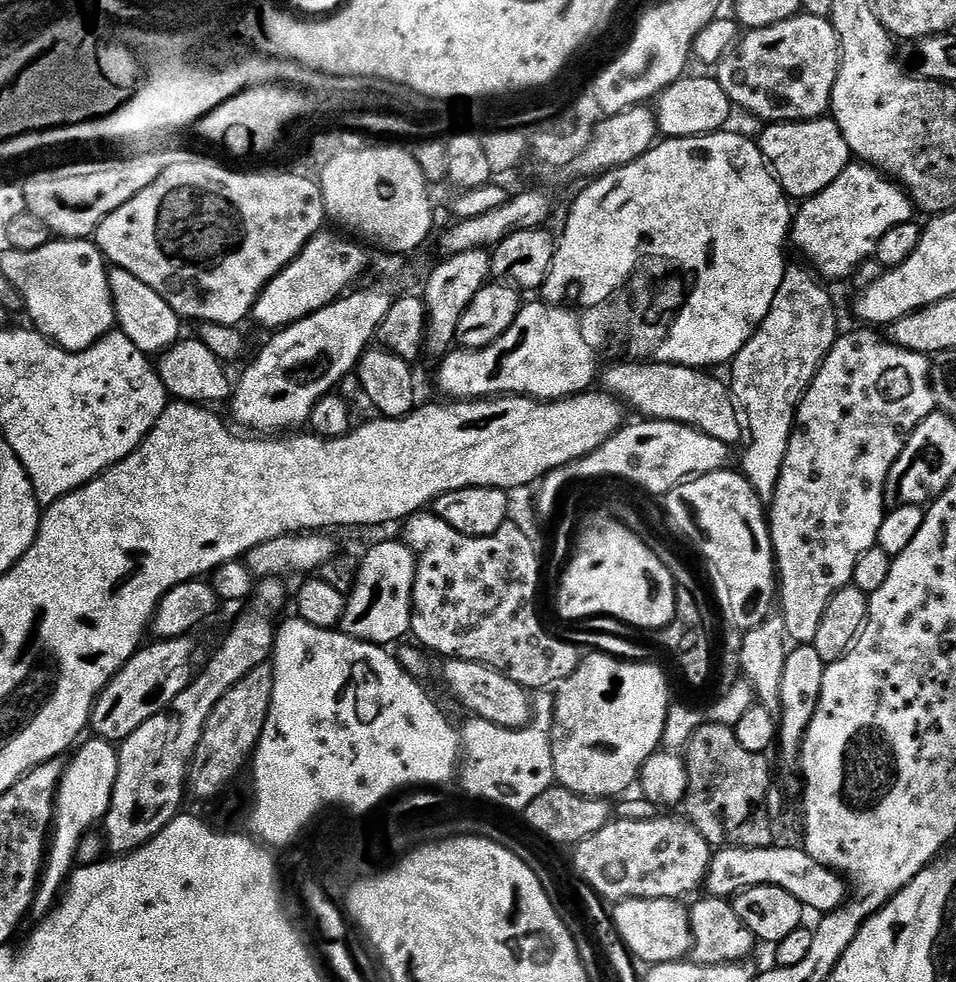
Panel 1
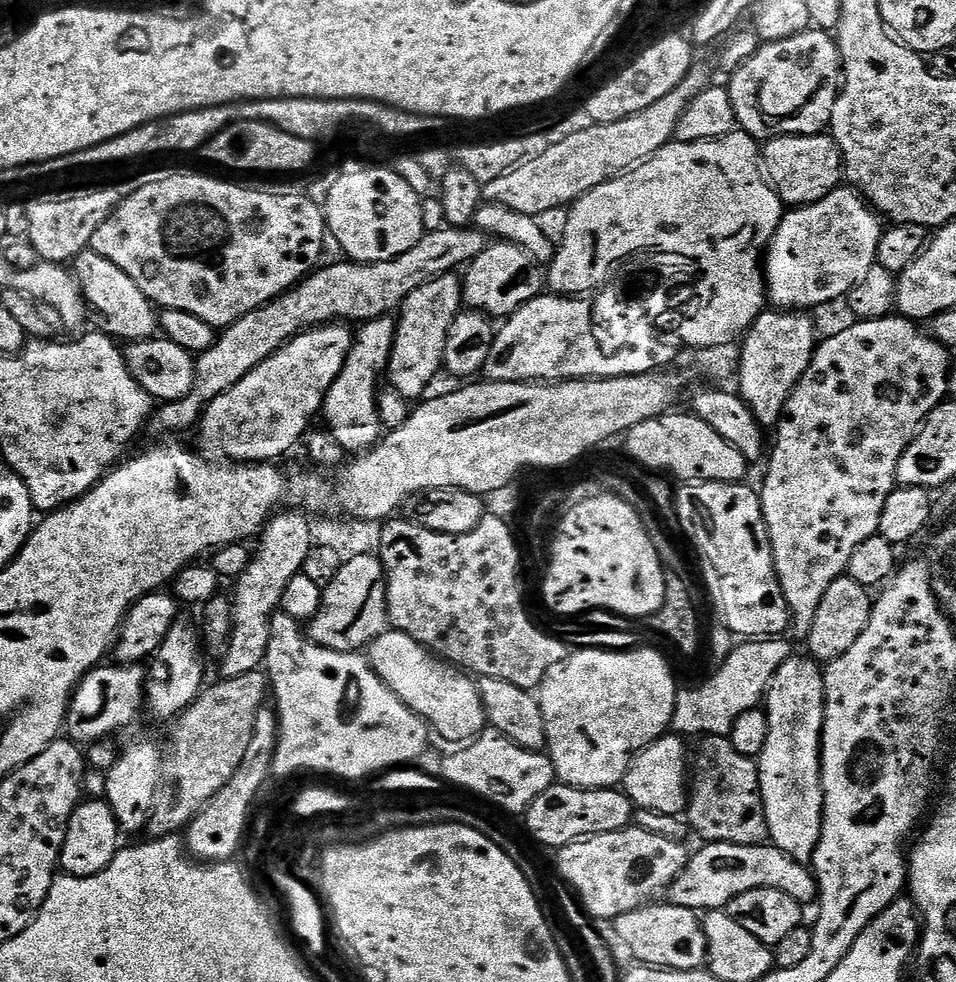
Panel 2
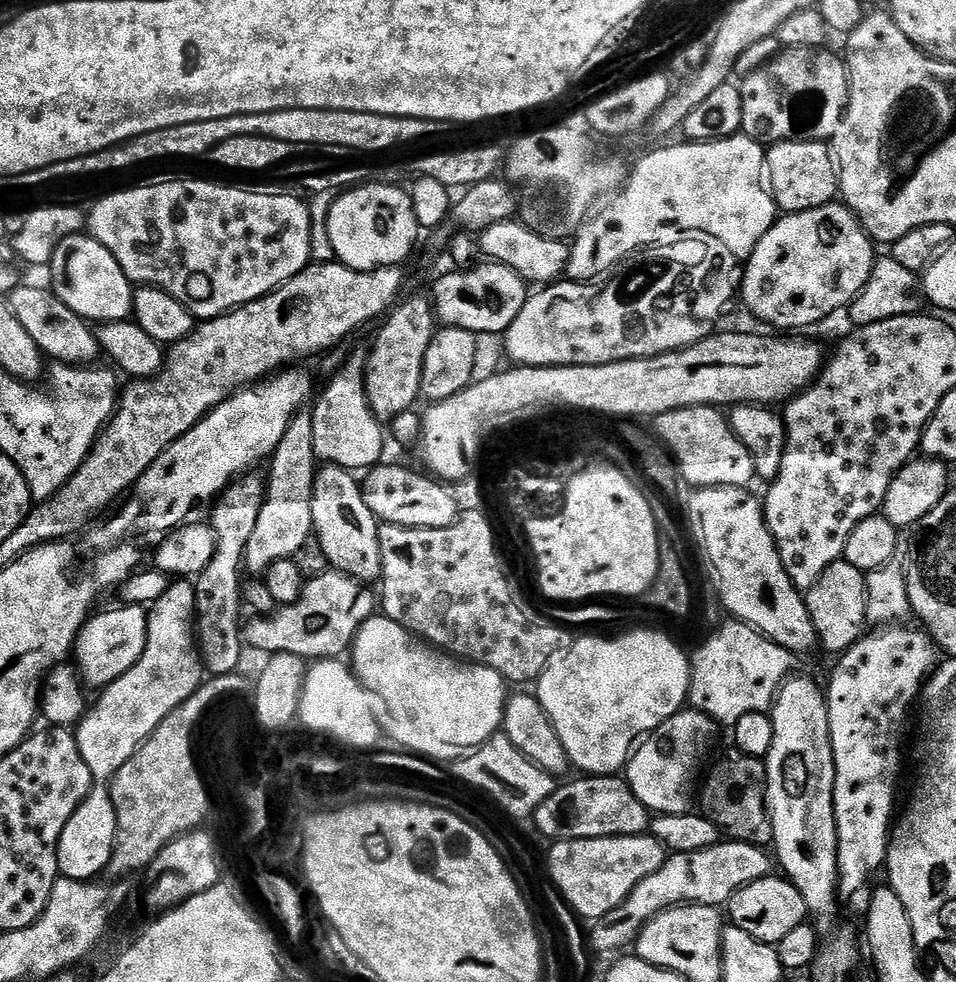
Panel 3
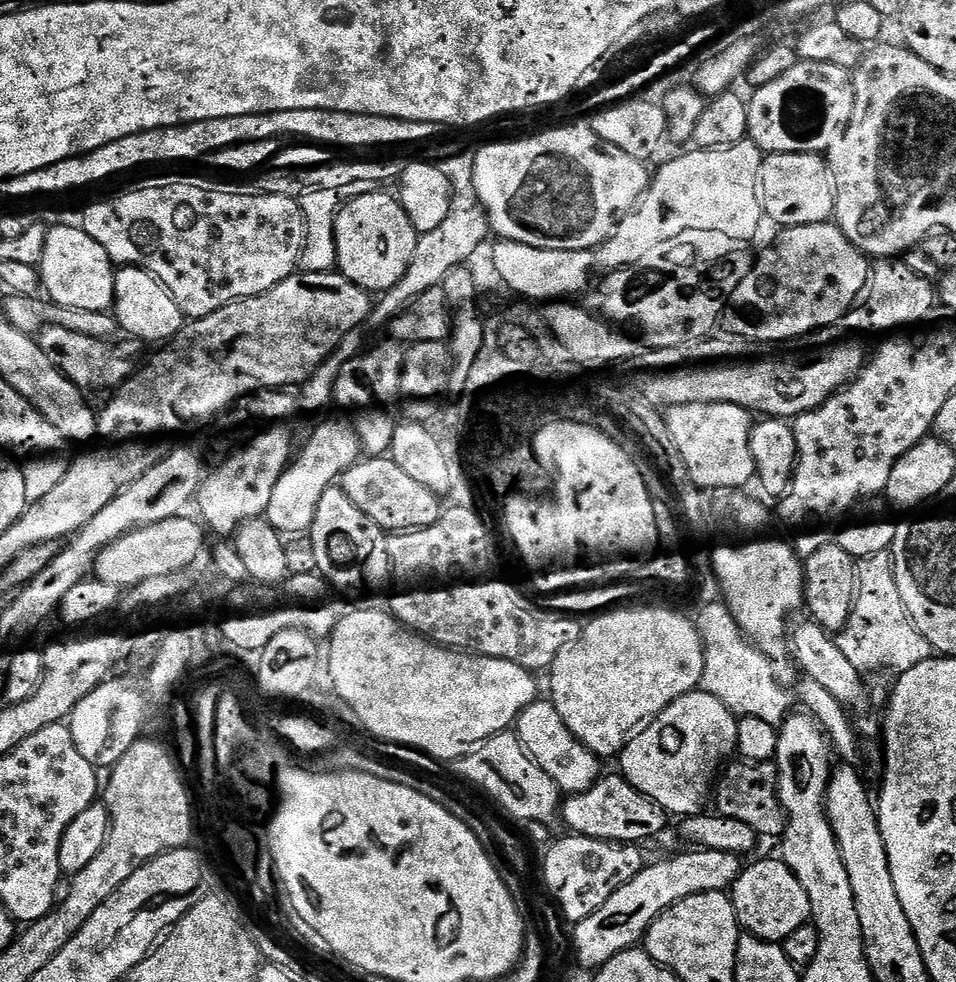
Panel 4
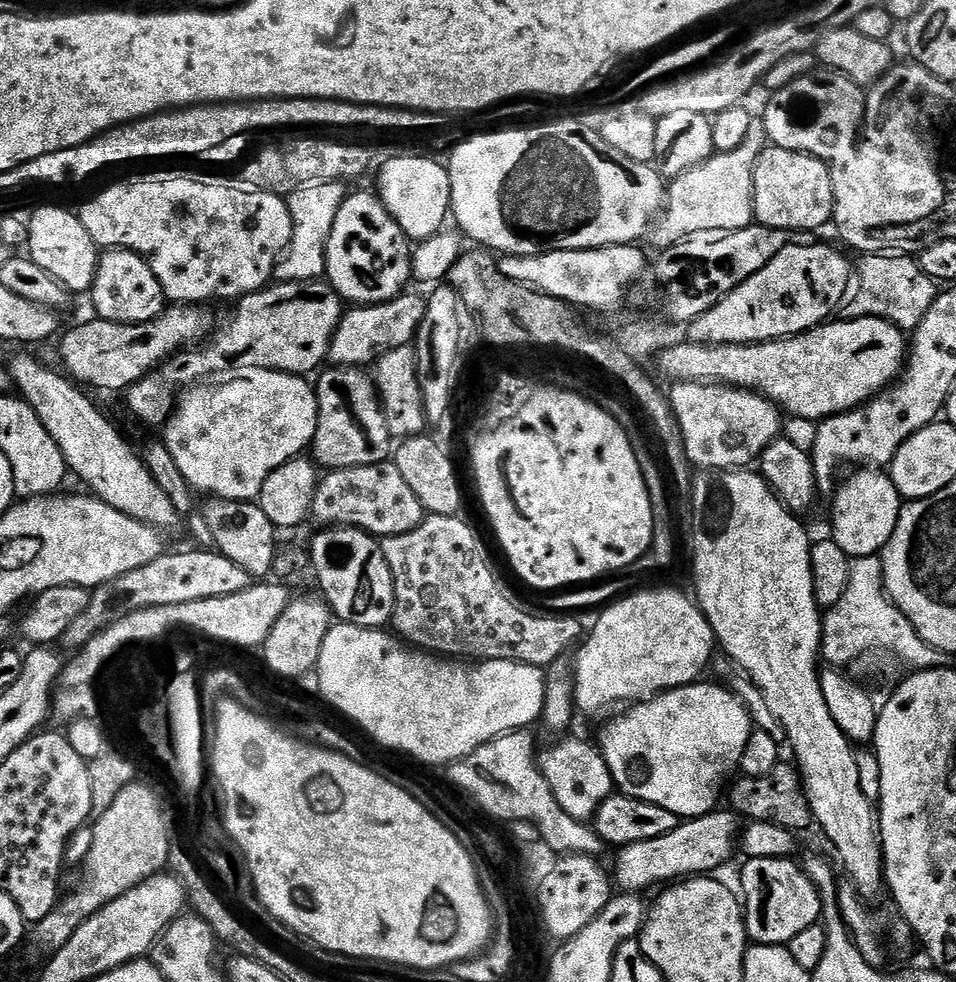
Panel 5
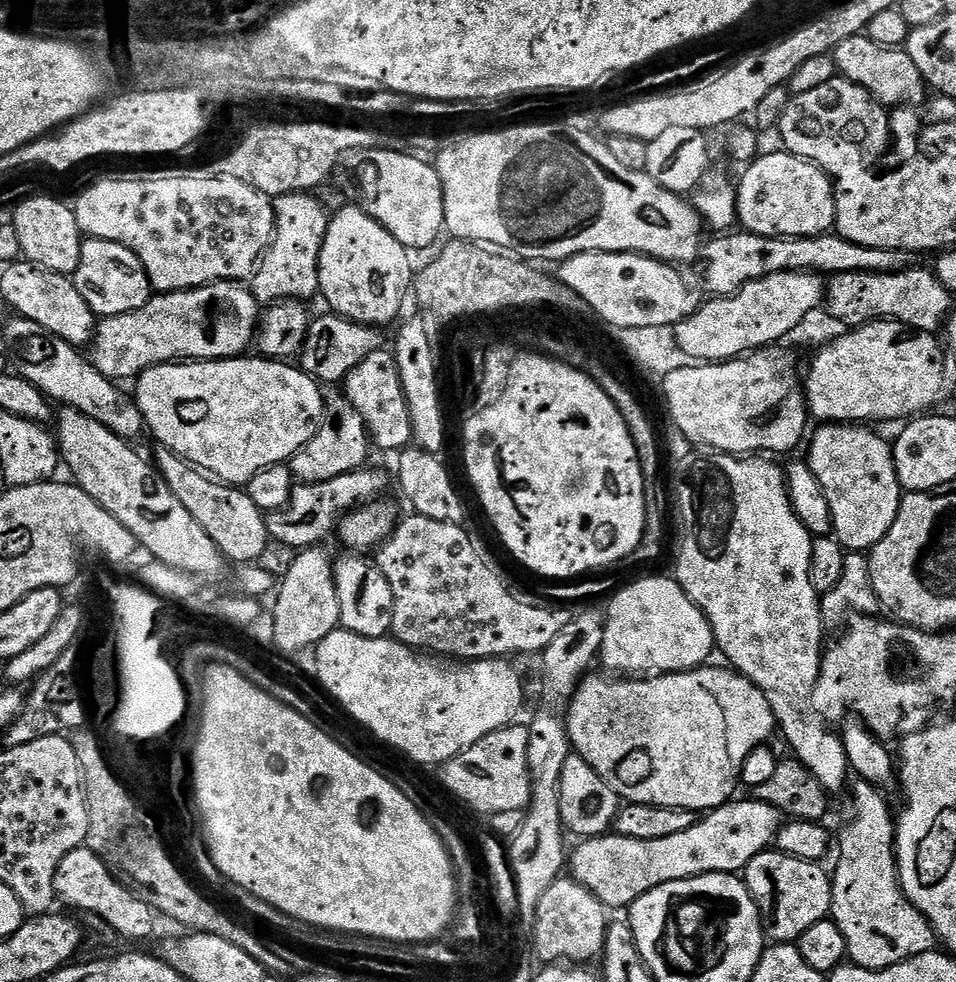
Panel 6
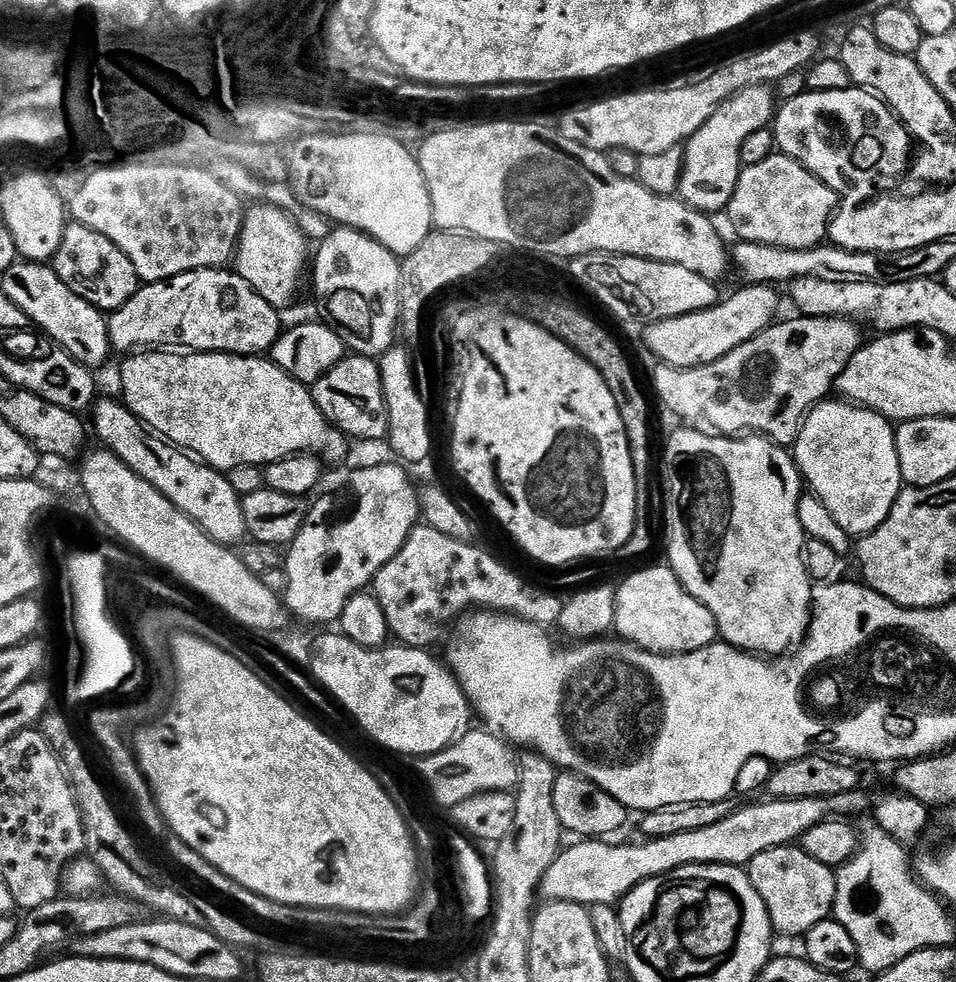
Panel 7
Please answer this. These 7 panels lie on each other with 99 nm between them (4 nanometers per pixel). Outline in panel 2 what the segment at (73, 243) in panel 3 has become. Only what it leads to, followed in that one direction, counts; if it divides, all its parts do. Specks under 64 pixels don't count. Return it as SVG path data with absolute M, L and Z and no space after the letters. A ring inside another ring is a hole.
M85 250L74 260L74 271L84 290L85 301L93 313L104 319L103 327L124 342L151 340L158 332L158 309L148 296L114 262L94 251Z

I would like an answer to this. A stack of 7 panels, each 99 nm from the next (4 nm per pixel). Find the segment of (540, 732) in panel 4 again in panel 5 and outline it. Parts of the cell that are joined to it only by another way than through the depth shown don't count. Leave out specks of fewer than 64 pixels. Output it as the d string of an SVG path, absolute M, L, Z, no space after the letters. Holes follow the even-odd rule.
M568 738L557 739L560 740L557 744L552 744L545 752L543 749L539 753L540 772L546 778L550 790L554 790L554 798L558 798L558 806L562 806L562 810L566 810L566 814L570 814L570 818L588 822L595 817L596 812L602 806L602 802L606 802L606 798L610 798L614 794L610 766L606 766L606 758L600 753L599 747L595 743L587 744L584 740L564 739Z

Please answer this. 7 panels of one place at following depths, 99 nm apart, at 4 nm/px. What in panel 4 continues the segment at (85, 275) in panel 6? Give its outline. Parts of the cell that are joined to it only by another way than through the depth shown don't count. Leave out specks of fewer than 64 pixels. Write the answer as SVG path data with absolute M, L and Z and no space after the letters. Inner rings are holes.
M116 268L111 311L115 315L117 329L138 342L149 340L152 344L157 343L156 345L171 342L186 325L184 312L178 302L174 302L170 290L166 290L163 282L144 268Z

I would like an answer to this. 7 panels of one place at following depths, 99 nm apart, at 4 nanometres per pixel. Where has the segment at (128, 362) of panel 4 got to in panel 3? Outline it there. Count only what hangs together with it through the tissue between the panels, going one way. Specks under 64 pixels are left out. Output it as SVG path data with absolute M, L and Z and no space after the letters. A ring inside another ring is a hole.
M21 283L20 287L7 296L6 303L14 318L22 322L26 334L34 338L41 353L49 361L77 366L88 366L95 361L92 360L98 356L95 331L90 327L89 321L74 314L74 310L70 310L70 306L66 306L66 302L62 302L62 298L58 298L51 287L39 288L36 284Z

